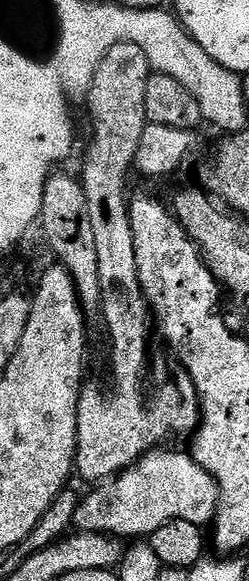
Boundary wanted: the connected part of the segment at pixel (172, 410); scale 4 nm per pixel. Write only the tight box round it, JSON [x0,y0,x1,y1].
[75,43,201,483]

